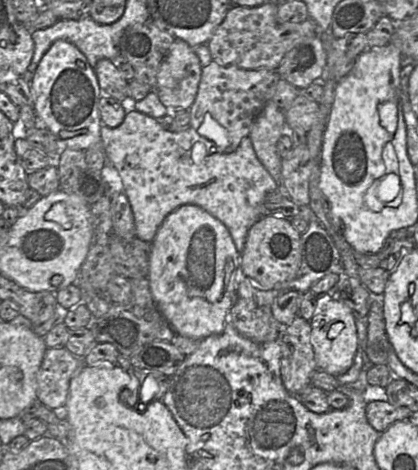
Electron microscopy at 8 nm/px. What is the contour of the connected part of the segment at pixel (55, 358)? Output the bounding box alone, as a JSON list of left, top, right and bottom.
[37,346,82,409]

